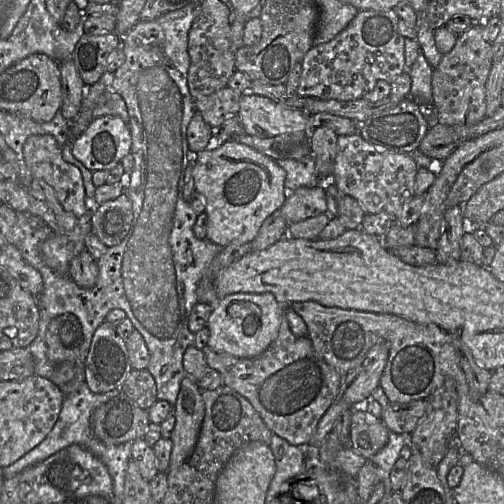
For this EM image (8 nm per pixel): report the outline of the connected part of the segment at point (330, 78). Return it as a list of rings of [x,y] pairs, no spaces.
[[[393,9],[359,11],[331,41],[313,46],[305,54],[296,94],[320,100],[360,100],[378,81],[393,81],[406,71],[405,37],[398,31],[398,20]]]

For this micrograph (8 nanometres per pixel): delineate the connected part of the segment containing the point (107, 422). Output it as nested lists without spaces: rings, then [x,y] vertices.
[[[121,391],[118,395],[96,408],[91,417],[91,427],[95,436],[110,445],[143,438],[149,423],[148,411],[138,407]]]

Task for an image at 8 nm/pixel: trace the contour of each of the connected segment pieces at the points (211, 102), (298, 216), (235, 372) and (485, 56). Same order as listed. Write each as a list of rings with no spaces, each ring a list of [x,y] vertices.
[[[227,85],[211,95],[195,100],[195,111],[214,130],[225,120],[237,116],[242,95]]]
[[[300,187],[288,193],[280,211],[288,226],[327,212],[326,193],[320,187]]]
[[[282,305],[283,314],[277,337],[260,355],[252,358],[238,358],[229,354],[217,353],[208,346],[202,350],[210,369],[220,373],[223,385],[245,397],[272,433],[285,439],[292,445],[299,446],[309,442],[318,422],[336,399],[344,377],[325,362],[315,350],[308,336],[298,337],[292,333],[284,316],[286,307],[289,307],[289,305]]]
[[[473,22],[472,26],[465,31],[463,34],[457,37],[456,43],[453,49],[442,55],[439,64],[433,68],[432,73],[432,106],[437,113],[437,121],[443,125],[472,125],[481,121],[485,117],[486,112],[486,82],[492,67],[492,46],[491,43],[487,42],[483,37],[484,23],[483,22]]]

